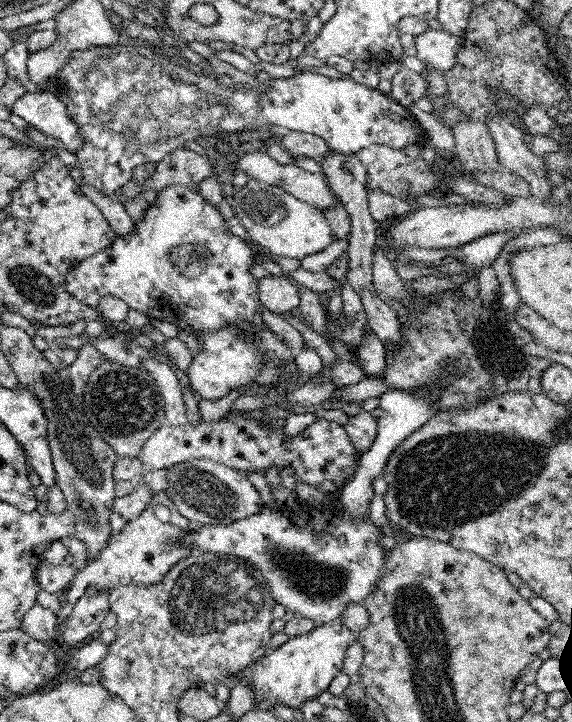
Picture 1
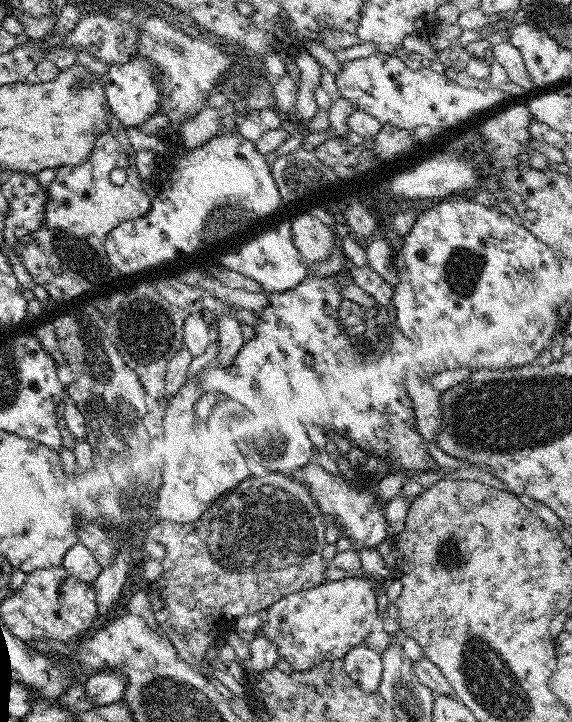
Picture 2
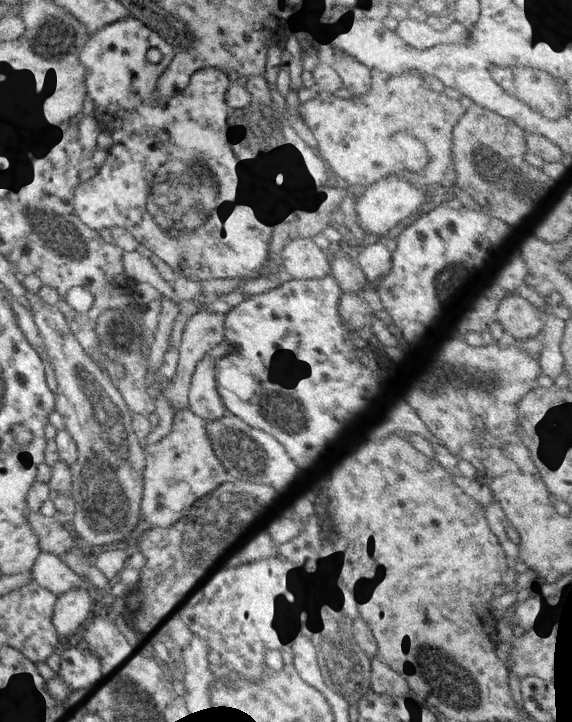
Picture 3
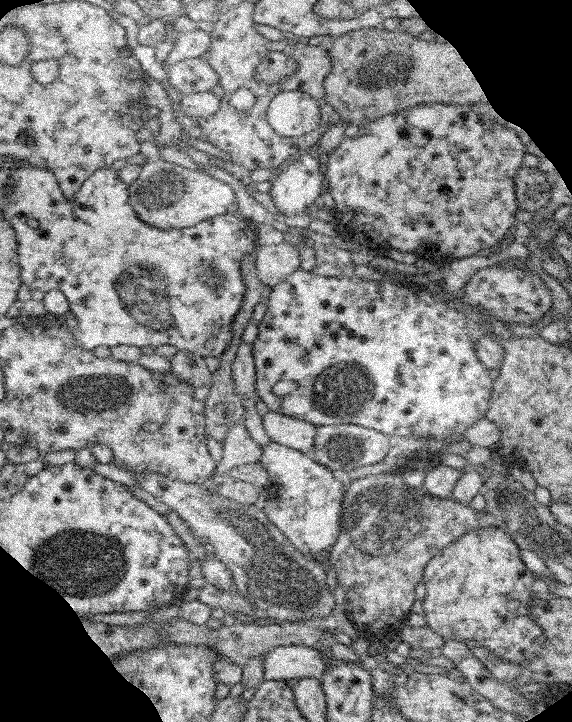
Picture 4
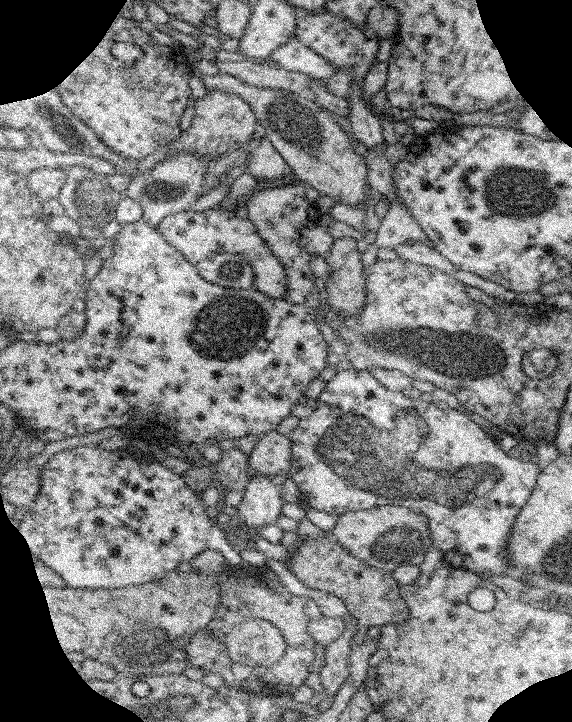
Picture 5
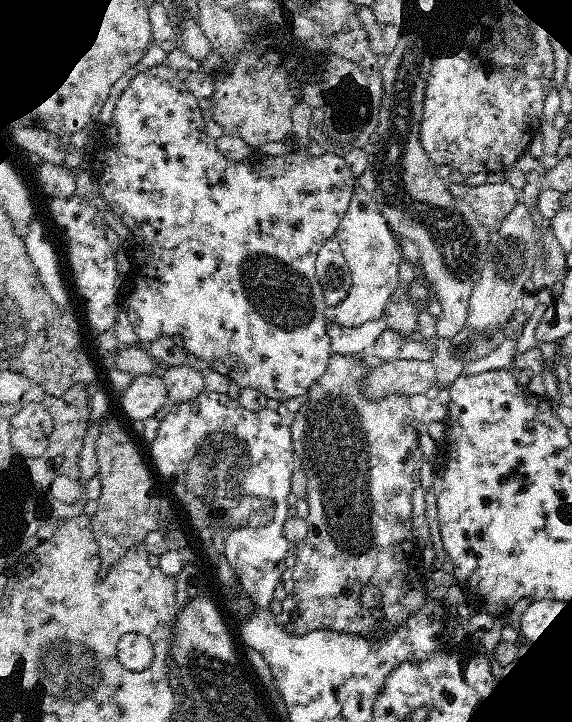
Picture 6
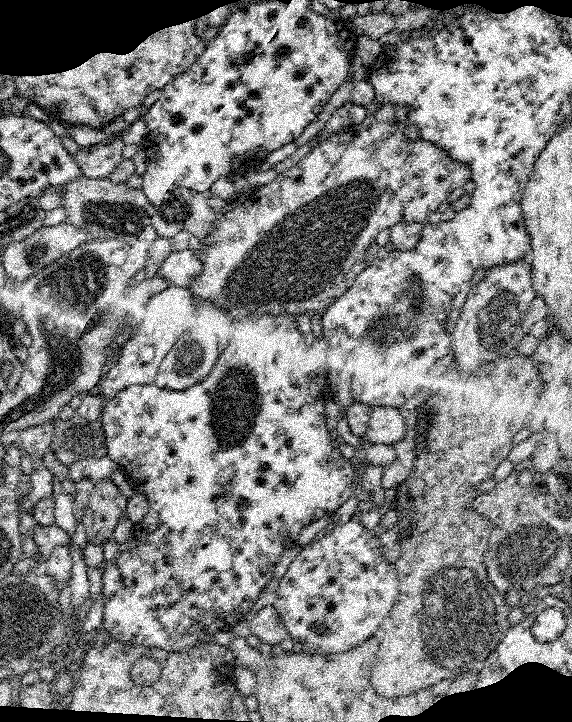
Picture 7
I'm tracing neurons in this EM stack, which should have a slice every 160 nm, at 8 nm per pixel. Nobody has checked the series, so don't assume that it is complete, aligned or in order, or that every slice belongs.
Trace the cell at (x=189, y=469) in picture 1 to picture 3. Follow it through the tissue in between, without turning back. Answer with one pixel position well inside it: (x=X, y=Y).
(x=248, y=454)

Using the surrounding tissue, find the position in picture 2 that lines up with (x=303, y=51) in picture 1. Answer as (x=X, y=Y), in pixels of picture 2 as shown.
(x=352, y=28)

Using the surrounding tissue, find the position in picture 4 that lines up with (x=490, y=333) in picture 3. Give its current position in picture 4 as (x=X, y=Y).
(x=517, y=210)

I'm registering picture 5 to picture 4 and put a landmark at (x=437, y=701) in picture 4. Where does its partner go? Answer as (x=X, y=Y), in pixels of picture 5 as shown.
(x=190, y=2)

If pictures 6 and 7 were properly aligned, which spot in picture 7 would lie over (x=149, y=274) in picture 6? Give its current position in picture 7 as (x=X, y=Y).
(x=298, y=505)

